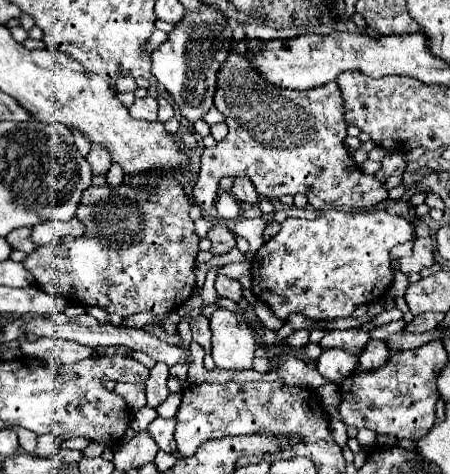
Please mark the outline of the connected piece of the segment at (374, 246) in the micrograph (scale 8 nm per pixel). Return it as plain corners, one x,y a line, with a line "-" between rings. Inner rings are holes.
325,211
319,219
295,219
287,217
281,223
279,233
269,239
251,261
251,291
255,297
269,305
275,317
287,319
291,313
301,313
313,321
329,321
337,317
349,317
357,305
377,303
385,297
393,283
393,271
389,261
391,247
415,237
413,225
403,217
389,215
387,211
375,213
349,213
349,211

